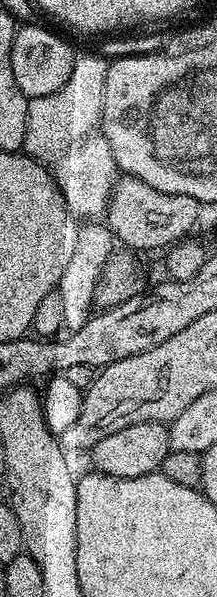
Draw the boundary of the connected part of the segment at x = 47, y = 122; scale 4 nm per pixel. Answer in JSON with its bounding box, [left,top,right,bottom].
[24,55,119,221]

